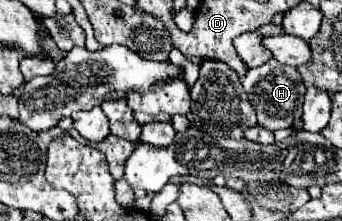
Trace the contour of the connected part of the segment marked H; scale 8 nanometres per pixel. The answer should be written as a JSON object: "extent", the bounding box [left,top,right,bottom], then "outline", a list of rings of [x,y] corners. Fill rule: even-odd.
{"extent":[241,59,305,131],"outline":[[[269,59],[265,65],[249,69],[249,73],[241,79],[241,83],[243,83],[243,87],[251,99],[251,105],[257,111],[259,123],[269,131],[291,127],[291,123],[295,119],[299,119],[299,113],[303,113],[301,107],[303,107],[305,85],[303,85],[299,71],[295,67],[279,65],[279,61]]]}

